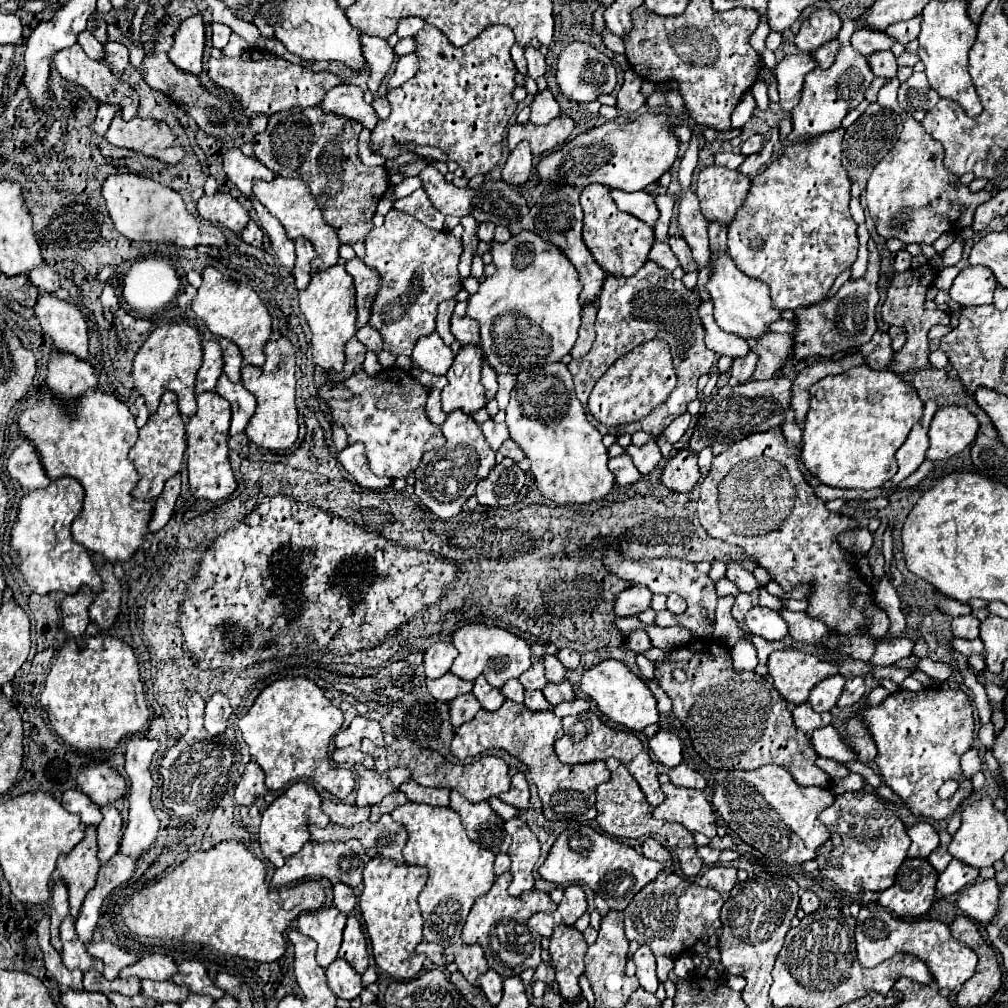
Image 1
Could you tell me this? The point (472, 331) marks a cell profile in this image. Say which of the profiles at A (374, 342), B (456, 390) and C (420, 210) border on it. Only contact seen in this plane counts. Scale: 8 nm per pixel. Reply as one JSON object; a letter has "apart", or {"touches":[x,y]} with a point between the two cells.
{"A":"apart","B":{"touches":[471,342]},"C":"apart"}

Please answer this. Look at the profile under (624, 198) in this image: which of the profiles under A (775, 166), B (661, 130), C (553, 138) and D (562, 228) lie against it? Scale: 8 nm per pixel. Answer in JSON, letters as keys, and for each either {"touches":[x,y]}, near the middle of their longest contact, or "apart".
{"A":"apart","B":{"touches":[629,191]},"C":"apart","D":"apart"}

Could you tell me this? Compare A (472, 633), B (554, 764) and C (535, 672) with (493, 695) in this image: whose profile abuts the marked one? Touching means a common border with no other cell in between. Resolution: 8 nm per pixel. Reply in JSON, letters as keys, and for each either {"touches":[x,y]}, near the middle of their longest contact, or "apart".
{"A":{"touches":[487,682]},"B":{"touches":[493,710]},"C":"apart"}

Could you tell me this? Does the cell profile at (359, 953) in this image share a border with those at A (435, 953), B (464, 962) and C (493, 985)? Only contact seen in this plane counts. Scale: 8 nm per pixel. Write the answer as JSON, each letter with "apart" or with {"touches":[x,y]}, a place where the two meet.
{"A":"apart","B":"apart","C":"apart"}

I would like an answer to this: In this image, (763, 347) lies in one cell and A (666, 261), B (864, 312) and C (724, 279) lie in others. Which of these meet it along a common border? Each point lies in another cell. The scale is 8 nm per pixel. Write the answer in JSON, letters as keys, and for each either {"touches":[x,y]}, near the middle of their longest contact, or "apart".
{"A":"apart","B":{"touches":[791,348]},"C":{"touches":[759,336]}}

